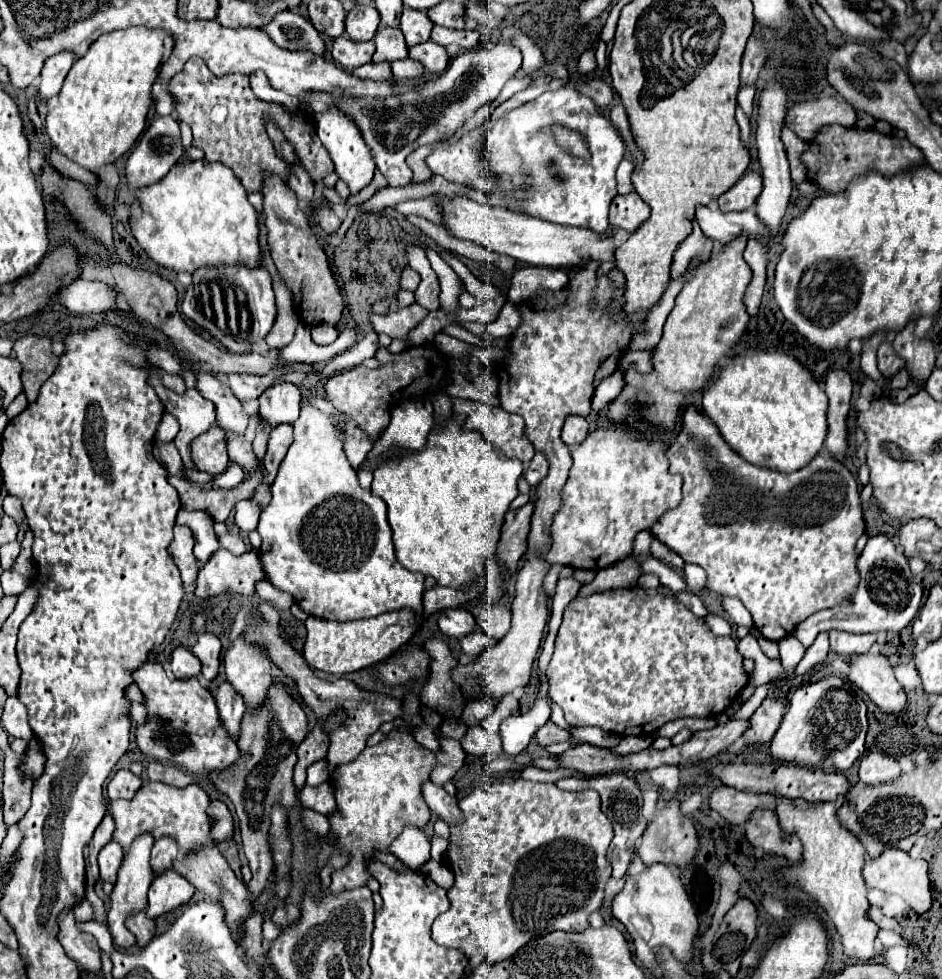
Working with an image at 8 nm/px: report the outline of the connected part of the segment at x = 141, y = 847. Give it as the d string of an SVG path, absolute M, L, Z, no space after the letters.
M144 833L140 837L136 837L128 849L128 853L124 855L124 861L118 869L118 881L114 885L112 891L112 907L108 913L108 923L110 923L110 933L114 937L114 943L118 949L130 949L134 945L134 935L130 935L130 931L126 931L124 927L124 919L126 915L130 915L130 911L140 911L146 907L148 899L148 887L152 883L152 867L150 867L150 851L154 845L154 835L152 833Z

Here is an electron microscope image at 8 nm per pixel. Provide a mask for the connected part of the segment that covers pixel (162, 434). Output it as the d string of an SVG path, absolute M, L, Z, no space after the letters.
M166 413L166 415L162 417L162 421L160 421L158 431L156 431L156 439L158 439L158 441L172 441L172 439L176 437L178 429L180 429L180 425L178 425L176 417L172 417L170 413Z

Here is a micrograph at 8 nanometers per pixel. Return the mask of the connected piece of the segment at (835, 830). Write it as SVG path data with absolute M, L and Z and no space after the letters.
M776 797L776 815L780 819L780 827L786 833L798 835L798 839L804 845L804 861L798 867L784 869L780 873L782 883L796 883L806 893L814 895L814 899L826 909L828 917L836 925L844 955L850 959L868 961L876 955L876 933L878 925L868 919L868 899L866 899L866 885L862 879L862 865L866 859L866 849L858 841L856 835L852 835L836 817L836 803L818 803L812 809L796 807L790 799Z

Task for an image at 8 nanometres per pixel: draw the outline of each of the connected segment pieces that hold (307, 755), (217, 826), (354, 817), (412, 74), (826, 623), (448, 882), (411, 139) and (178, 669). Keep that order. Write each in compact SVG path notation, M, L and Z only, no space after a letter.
M316 725L314 731L300 743L298 747L298 763L294 767L294 785L298 789L304 787L304 781L306 781L306 769L316 763L318 759L324 759L326 757L326 751L328 751L328 739L326 739L326 733Z
M212 801L206 809L206 813L210 815L212 827L210 827L210 839L214 843L222 843L226 839L232 837L232 815L228 811L228 807L222 801Z
M396 719L394 725L404 727L406 731L396 729L380 745L366 747L354 763L338 765L338 777L332 781L338 803L338 813L330 815L332 833L338 837L338 849L346 849L352 855L350 865L332 875L332 893L366 885L370 879L366 861L372 857L372 851L386 851L388 843L396 839L404 825L412 823L424 827L430 819L430 809L422 799L422 779L430 779L436 757L430 749L424 749L414 741L410 725L400 719Z
M402 59L402 61L392 63L392 77L398 83L414 81L414 79L418 79L422 75L424 75L424 67L422 67L422 63L418 63L414 59Z
M876 535L868 539L864 551L858 557L858 573L860 573L860 583L850 597L850 605L814 613L806 621L802 621L802 625L798 625L796 631L792 631L792 635L800 639L804 647L810 647L816 635L822 631L830 629L840 629L848 633L902 631L914 619L914 615L920 609L922 587L914 583L904 553L886 535Z
M433 859L429 860L422 866L422 872L430 874L430 878L434 882L437 882L437 885L447 890L449 890L454 883L452 871L450 871L448 867L445 868L443 863L437 862Z
M496 43L484 51L466 51L452 59L450 67L438 79L432 79L422 91L406 91L394 99L338 99L334 95L304 95L314 113L326 111L326 107L340 107L354 119L374 155L376 167L388 179L392 187L408 185L412 171L406 165L406 157L420 145L432 145L440 139L452 137L464 123L468 111L494 101L504 83L520 69L522 53L512 43Z
M178 647L172 653L172 661L170 661L172 673L176 675L176 679L192 679L200 675L200 661L184 647Z

